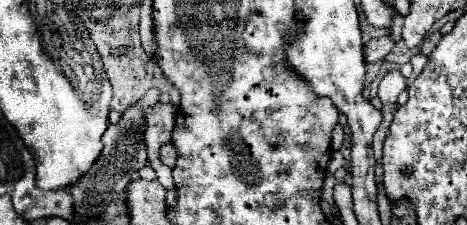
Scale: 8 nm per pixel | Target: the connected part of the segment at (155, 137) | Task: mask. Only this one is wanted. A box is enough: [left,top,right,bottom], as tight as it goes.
[145,104,177,190]

